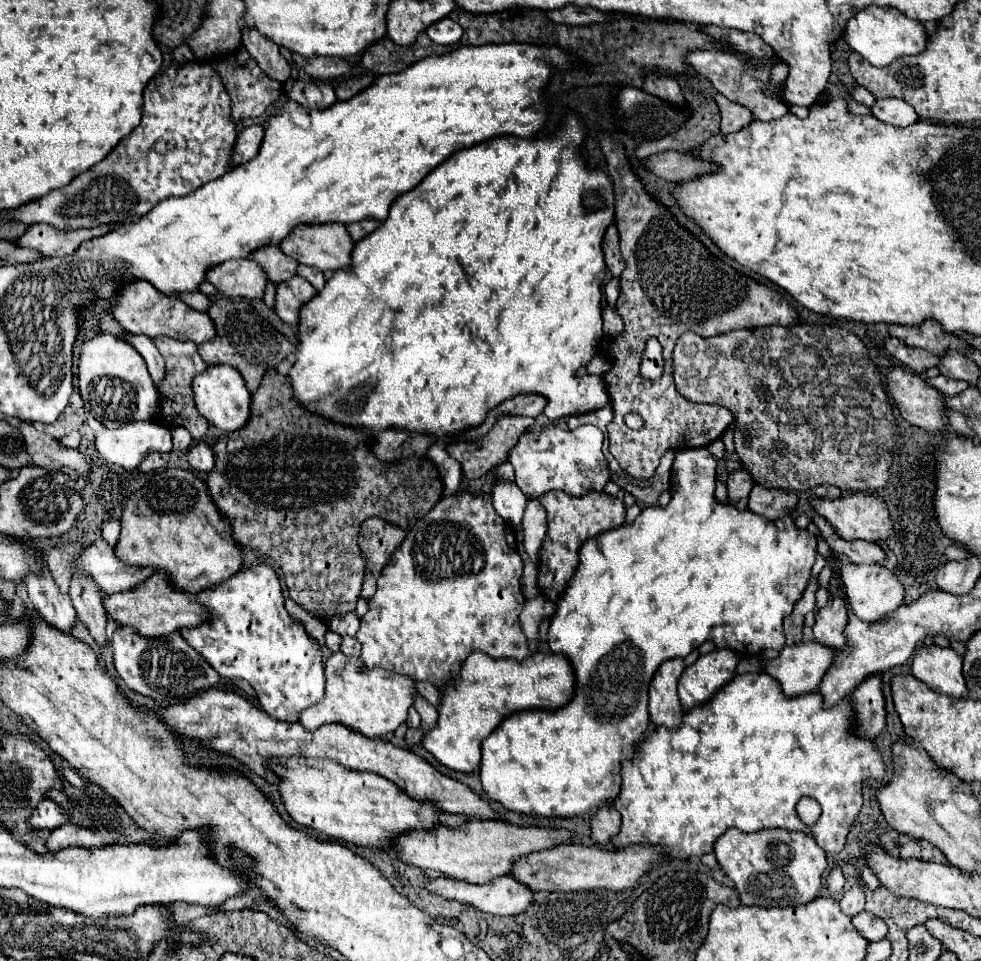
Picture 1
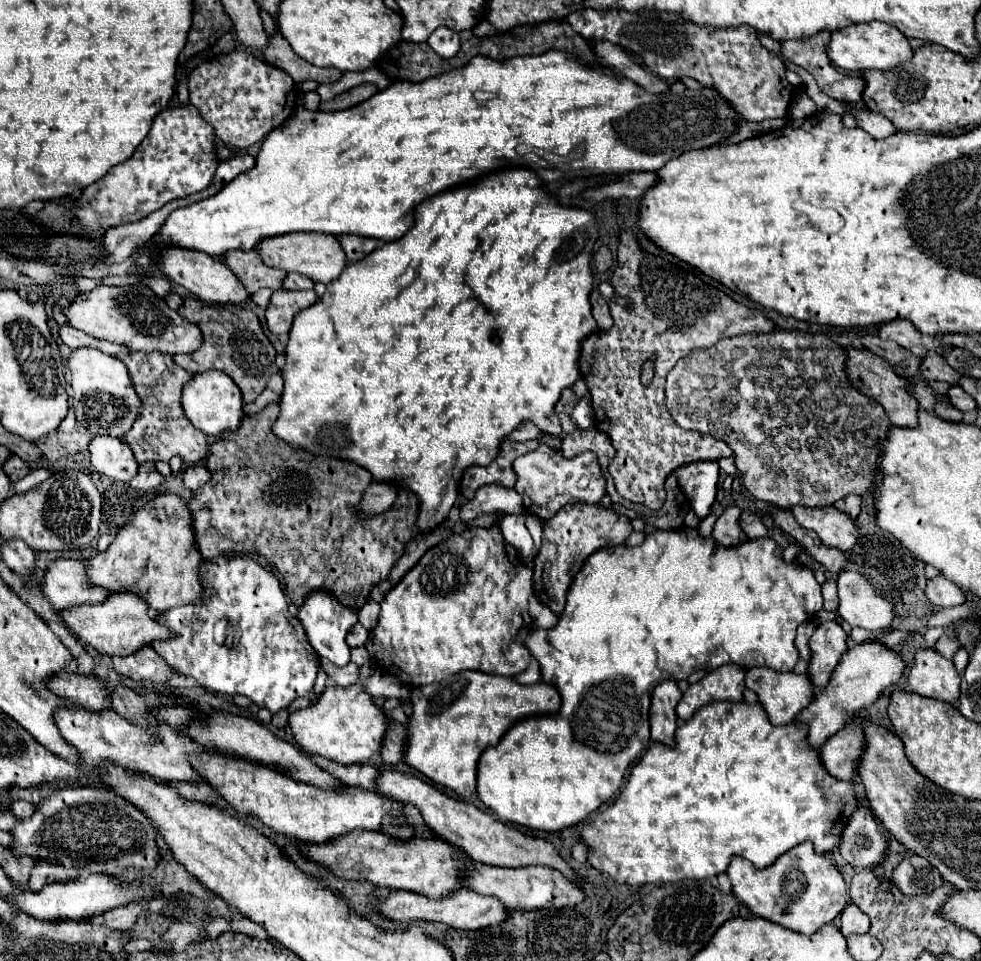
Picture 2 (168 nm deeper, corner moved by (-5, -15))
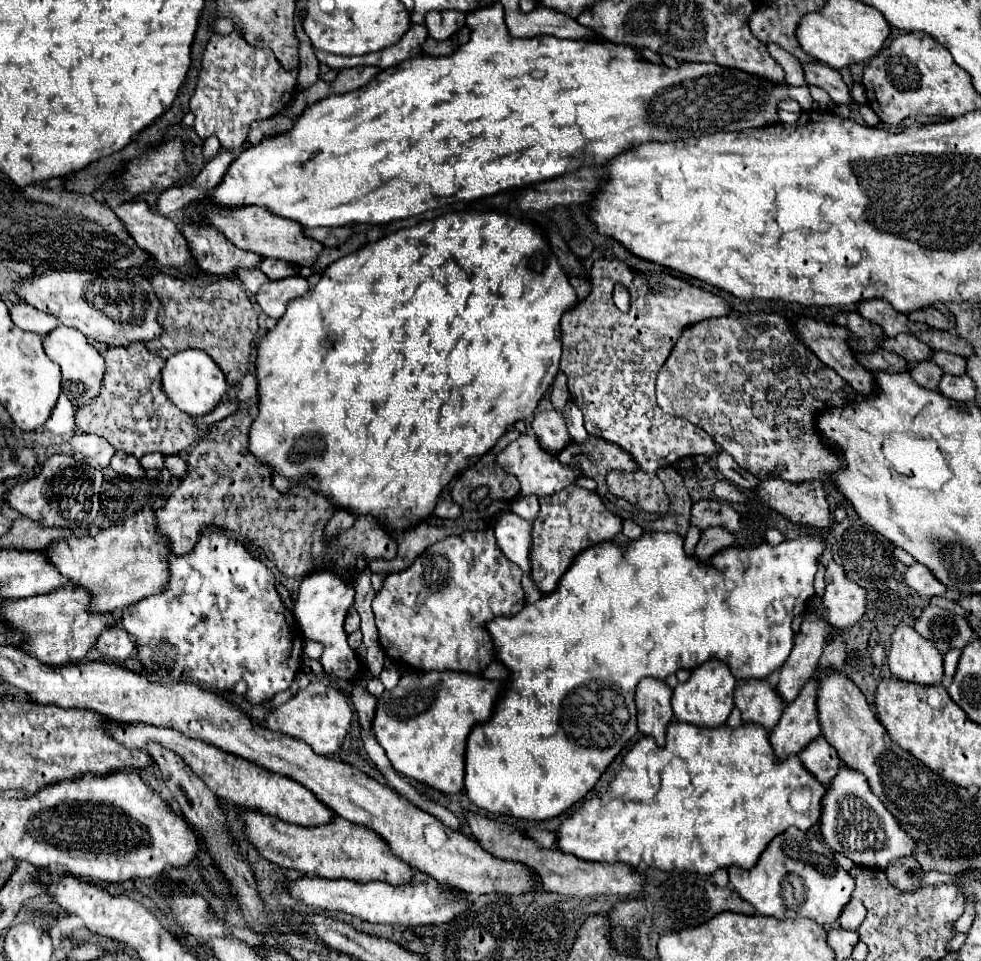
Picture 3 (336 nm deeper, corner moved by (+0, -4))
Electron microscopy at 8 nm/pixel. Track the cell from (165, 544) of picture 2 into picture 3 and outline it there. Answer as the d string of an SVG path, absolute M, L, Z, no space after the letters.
M150 506L142 508L138 514L134 514L120 526L110 526L110 528L100 530L100 534L96 534L94 538L92 536L84 536L84 538L72 536L72 538L56 540L56 542L48 544L42 552L44 552L44 556L48 556L48 562L54 564L58 568L58 572L62 572L62 576L66 576L74 586L84 588L90 594L90 598L92 598L90 612L94 612L94 614L114 612L124 606L136 604L136 600L142 600L146 596L160 594L168 582L166 558L168 558L170 550L168 550L168 544L164 544L160 538L160 532L156 528L154 510Z

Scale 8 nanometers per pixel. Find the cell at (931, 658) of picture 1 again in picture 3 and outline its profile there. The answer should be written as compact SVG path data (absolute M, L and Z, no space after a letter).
M906 624L896 626L890 636L888 666L894 678L916 684L938 684L944 674L942 654Z

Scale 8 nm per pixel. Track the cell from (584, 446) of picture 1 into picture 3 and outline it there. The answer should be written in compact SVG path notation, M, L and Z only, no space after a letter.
M524 432L518 440L514 440L514 442L508 444L504 450L500 450L498 456L496 456L496 462L498 462L498 466L502 466L506 472L514 474L514 476L520 480L520 486L522 486L520 492L522 492L522 494L536 494L538 498L540 498L540 496L556 494L556 492L560 492L562 488L574 484L574 480L576 480L578 476L582 476L578 470L574 470L574 468L570 468L570 466L562 466L556 456L544 452L532 432Z

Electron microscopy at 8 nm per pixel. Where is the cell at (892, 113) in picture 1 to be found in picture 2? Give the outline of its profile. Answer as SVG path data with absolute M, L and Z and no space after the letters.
M867 109L853 111L853 115L857 117L857 125L863 131L867 131L871 137L875 137L875 139L885 139L885 137L897 133L897 129L893 127L893 123L889 123L889 119L885 119L883 115L871 113Z

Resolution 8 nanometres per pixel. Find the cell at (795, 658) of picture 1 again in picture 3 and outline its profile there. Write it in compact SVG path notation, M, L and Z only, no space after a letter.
M738 680L736 708L742 714L744 724L760 724L772 730L782 714L782 700L766 680Z

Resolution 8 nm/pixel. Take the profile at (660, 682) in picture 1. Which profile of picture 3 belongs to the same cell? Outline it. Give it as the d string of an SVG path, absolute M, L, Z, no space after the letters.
M644 678L636 688L638 730L646 736L652 736L660 746L664 746L666 728L674 716L670 698L672 688L668 688L666 682L656 678Z

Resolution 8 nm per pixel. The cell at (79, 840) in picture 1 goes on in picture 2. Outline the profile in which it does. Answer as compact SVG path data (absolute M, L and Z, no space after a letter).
M39 859L37 865L31 871L31 879L29 879L29 889L41 889L45 883L53 883L53 881L71 881L79 875L75 875L75 867L63 867L57 861L47 861L47 859Z

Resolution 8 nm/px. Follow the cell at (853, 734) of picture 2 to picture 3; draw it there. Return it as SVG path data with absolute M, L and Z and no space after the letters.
M818 736L812 744L808 744L808 748L798 754L798 758L802 766L824 786L828 786L840 770L840 758L824 740L824 736Z

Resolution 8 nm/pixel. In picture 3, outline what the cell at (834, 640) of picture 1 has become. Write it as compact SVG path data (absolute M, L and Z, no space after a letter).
M808 614L804 618L800 632L794 638L794 648L780 668L780 680L776 684L776 692L784 704L792 704L802 686L814 676L822 648L830 634L832 628L816 614Z

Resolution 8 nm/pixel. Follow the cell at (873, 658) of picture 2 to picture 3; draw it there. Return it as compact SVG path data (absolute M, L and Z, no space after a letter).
M810 678L800 696L788 704L780 716L780 722L770 732L770 744L778 762L790 754L798 754L814 738L820 736L820 722L816 712L816 678Z

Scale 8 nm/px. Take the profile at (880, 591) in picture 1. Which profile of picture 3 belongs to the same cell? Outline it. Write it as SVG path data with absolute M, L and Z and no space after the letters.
M836 562L826 566L826 592L822 596L826 608L824 620L832 628L844 628L856 624L866 612L864 588L846 578L844 568Z

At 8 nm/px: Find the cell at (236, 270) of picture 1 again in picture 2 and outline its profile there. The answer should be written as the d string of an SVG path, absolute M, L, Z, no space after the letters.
M177 247L163 249L161 257L159 257L159 269L173 283L185 287L187 291L191 291L195 297L199 297L205 303L243 305L251 299L251 295L245 291L245 287L241 287L241 279L237 279L237 275L233 275L233 271L229 271L229 267L225 267L225 263L221 263L219 259L213 259L205 253L199 253L199 251L187 251L187 249L177 249Z

